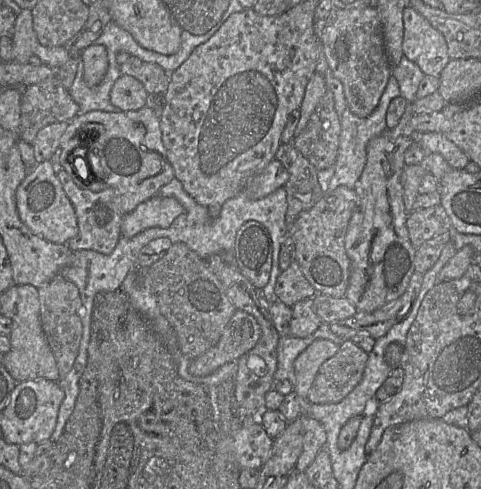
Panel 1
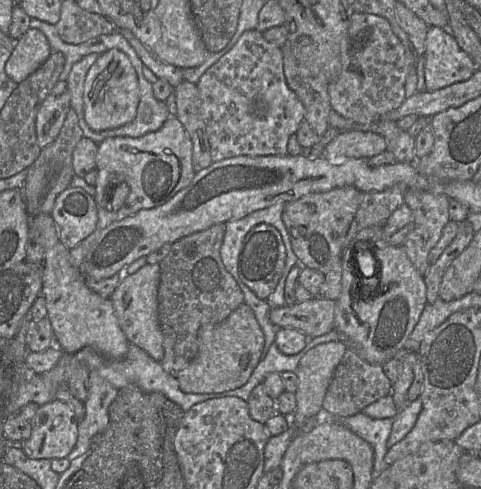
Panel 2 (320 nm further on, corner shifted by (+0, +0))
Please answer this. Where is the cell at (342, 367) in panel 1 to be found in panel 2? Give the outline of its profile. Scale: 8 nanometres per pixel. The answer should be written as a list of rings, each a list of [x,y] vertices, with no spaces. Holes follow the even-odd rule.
[[[347,348],[337,365],[323,399],[322,408],[338,417],[361,412],[366,406],[391,394],[392,384],[383,372],[382,365],[371,364],[352,348]]]

